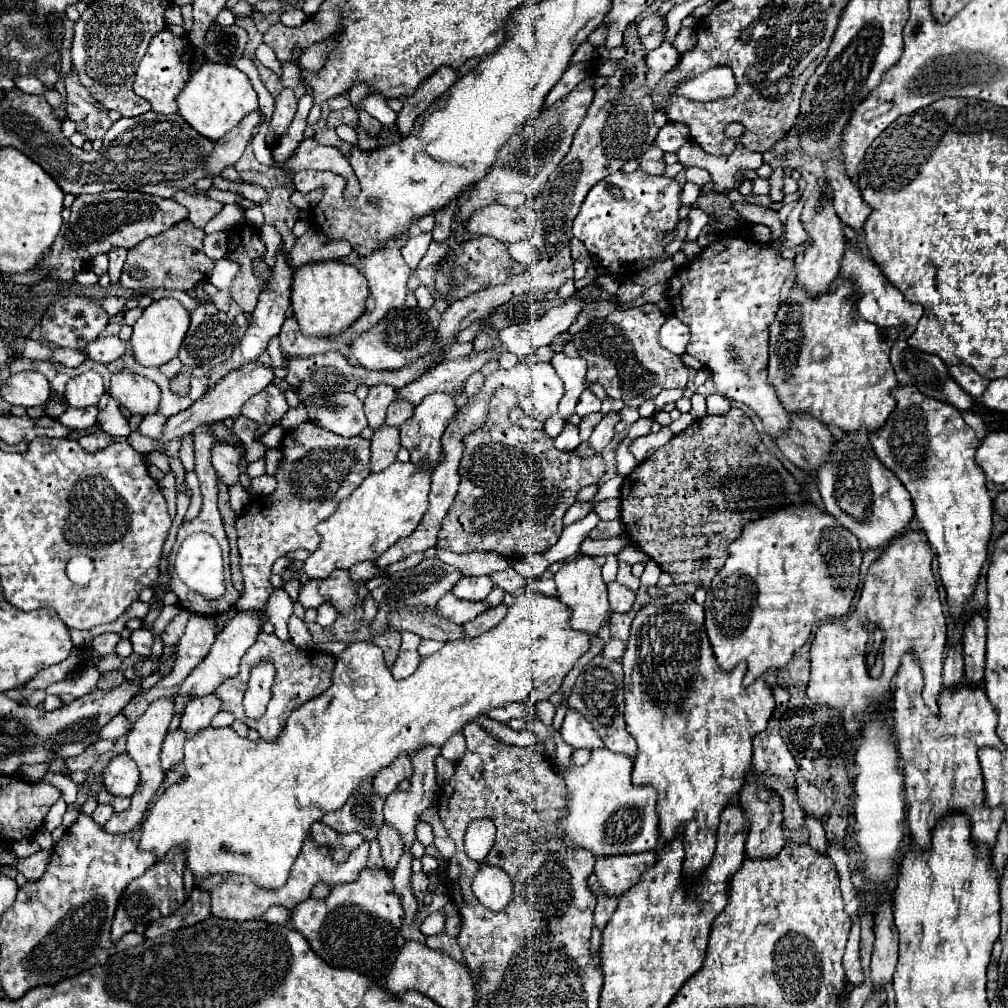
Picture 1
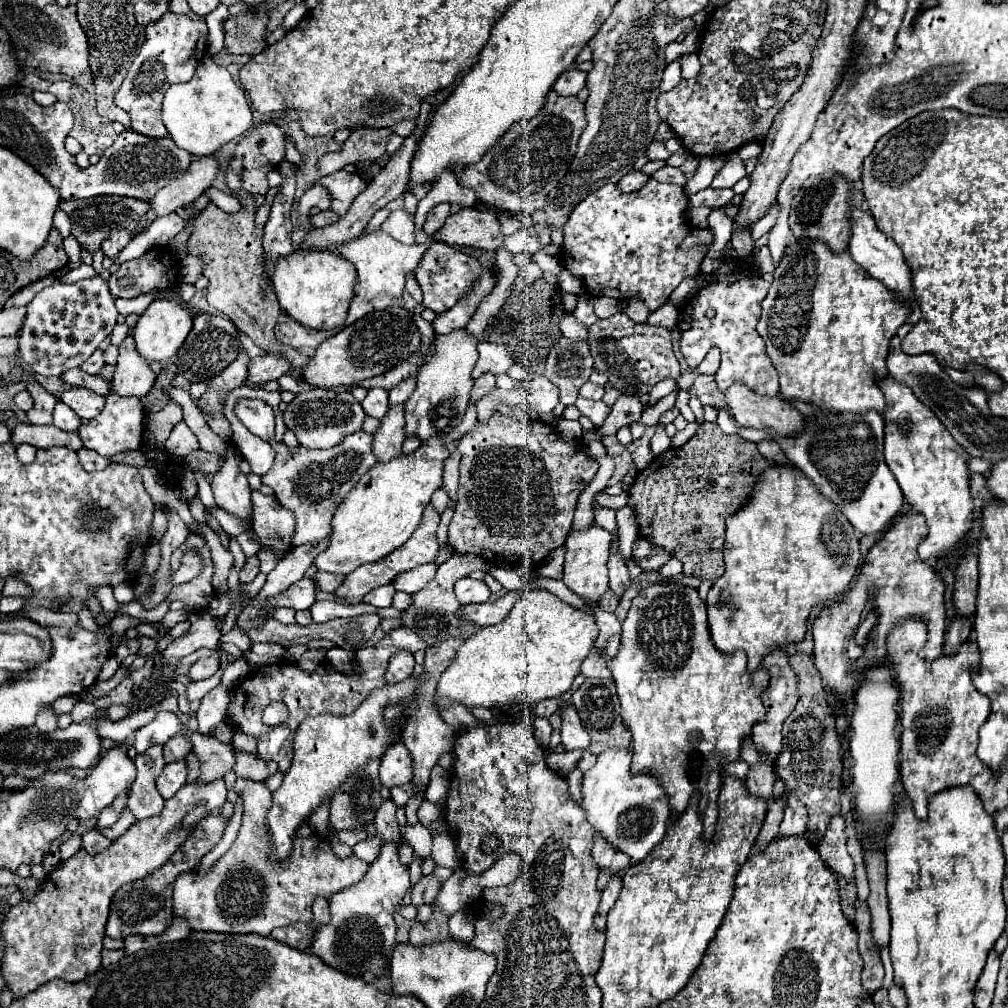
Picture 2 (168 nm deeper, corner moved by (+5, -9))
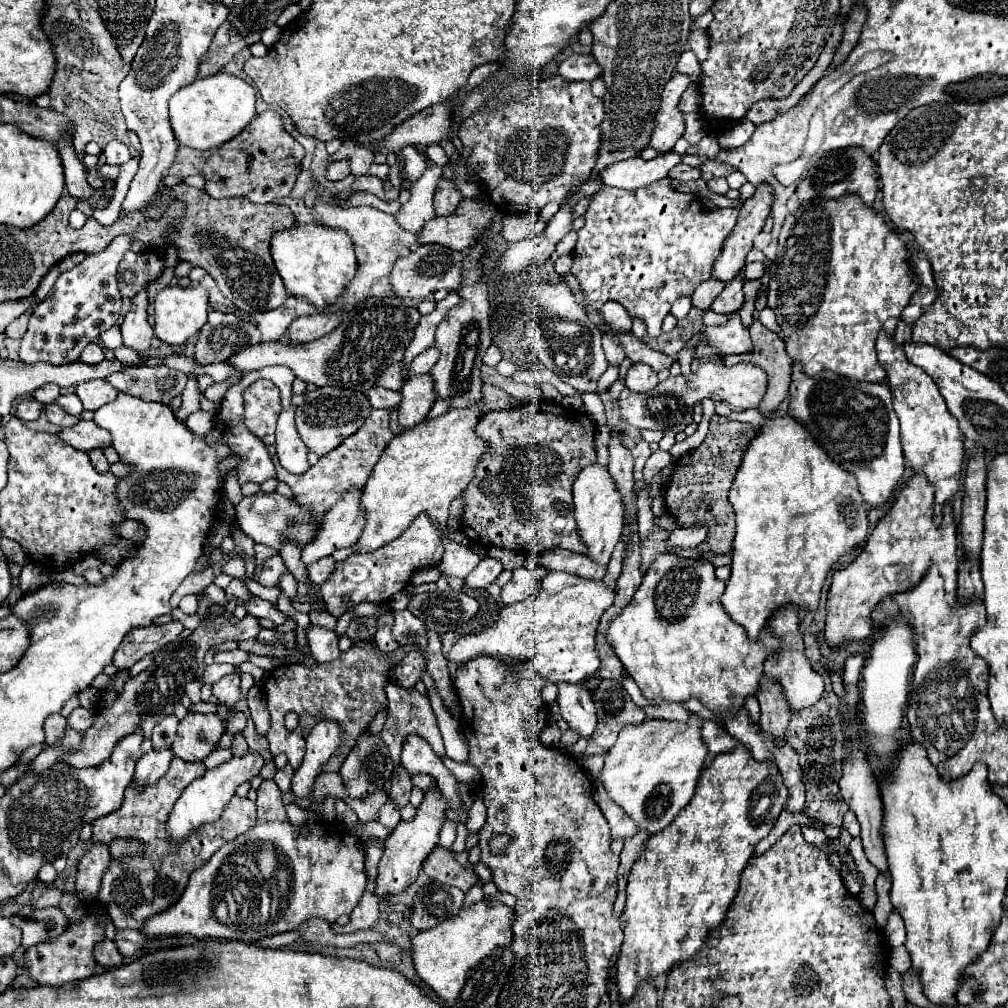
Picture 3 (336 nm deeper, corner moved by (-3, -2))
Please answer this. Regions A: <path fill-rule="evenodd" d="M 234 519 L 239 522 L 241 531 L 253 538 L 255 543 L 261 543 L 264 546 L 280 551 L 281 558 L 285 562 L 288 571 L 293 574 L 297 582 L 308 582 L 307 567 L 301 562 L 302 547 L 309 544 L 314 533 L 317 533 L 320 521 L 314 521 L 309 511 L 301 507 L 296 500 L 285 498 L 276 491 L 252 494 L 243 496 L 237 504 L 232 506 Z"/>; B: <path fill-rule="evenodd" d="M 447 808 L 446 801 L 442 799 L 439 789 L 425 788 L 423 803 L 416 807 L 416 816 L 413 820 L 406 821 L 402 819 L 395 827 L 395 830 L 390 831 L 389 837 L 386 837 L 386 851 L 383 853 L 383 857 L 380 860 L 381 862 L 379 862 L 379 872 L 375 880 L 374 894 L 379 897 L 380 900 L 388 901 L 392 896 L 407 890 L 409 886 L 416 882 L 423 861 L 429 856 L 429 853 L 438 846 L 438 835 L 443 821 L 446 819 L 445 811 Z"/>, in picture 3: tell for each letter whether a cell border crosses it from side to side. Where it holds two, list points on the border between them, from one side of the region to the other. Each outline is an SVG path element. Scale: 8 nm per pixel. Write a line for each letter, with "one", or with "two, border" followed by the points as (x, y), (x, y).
A: two, border (301, 547), (293, 539), (287, 538), (280, 544), (280, 550)
B: one

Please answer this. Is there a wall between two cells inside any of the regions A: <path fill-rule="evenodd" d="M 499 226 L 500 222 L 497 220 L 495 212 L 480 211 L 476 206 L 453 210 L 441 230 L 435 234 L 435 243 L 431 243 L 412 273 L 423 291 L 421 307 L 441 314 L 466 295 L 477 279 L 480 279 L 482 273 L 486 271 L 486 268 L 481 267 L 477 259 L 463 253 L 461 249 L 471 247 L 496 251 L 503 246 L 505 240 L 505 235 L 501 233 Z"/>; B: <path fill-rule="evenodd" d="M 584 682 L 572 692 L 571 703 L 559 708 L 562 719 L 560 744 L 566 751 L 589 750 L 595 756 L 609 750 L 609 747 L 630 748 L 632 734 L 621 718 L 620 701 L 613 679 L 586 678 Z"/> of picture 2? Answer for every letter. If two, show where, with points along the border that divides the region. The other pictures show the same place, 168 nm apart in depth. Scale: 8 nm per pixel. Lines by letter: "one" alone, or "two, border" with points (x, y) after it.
A: two, border (435, 242), (440, 241), (455, 245), (460, 249)
B: two, border (571, 702), (580, 718), (582, 726), (588, 732), (588, 749)

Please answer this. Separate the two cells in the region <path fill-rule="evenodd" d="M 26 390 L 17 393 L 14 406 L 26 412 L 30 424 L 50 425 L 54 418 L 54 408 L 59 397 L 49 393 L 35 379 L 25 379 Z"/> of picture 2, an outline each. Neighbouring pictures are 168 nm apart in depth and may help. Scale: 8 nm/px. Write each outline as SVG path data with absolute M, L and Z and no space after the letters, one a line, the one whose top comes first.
M25 379L26 390L34 399L34 404L30 411L26 412L26 417L30 424L34 425L50 425L54 418L54 408L59 397L49 393L35 379Z
M27 390L17 393L14 398L14 406L21 409L23 412L28 412L32 409L34 404L34 399Z

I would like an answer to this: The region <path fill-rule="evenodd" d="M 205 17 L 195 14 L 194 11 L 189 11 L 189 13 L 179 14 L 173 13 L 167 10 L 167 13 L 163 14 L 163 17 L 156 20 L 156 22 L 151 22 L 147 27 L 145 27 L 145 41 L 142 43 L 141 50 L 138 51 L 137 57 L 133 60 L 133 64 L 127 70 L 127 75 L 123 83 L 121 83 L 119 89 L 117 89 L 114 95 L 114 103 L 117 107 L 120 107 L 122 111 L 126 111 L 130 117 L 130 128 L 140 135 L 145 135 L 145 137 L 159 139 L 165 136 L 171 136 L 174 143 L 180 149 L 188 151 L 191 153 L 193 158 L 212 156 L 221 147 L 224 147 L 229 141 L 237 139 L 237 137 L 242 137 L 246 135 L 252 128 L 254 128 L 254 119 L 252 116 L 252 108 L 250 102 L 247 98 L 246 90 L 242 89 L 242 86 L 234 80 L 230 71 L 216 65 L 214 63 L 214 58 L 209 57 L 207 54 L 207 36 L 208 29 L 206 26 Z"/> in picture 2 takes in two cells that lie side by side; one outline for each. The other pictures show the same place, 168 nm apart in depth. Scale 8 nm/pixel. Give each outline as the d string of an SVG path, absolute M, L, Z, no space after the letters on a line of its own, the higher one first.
M167 10L163 17L145 27L145 41L127 75L114 95L114 103L130 117L130 128L145 137L159 139L168 136L162 121L161 106L171 85L187 83L195 75L207 49L208 29L205 17L194 11L179 14Z
M203 56L195 75L187 83L174 84L167 89L161 106L162 121L167 129L168 136L171 136L174 143L180 149L191 153L193 158L212 156L221 147L224 147L229 141L246 135L254 128L254 119L252 108L247 98L246 90L234 80L230 71L216 65L214 58Z

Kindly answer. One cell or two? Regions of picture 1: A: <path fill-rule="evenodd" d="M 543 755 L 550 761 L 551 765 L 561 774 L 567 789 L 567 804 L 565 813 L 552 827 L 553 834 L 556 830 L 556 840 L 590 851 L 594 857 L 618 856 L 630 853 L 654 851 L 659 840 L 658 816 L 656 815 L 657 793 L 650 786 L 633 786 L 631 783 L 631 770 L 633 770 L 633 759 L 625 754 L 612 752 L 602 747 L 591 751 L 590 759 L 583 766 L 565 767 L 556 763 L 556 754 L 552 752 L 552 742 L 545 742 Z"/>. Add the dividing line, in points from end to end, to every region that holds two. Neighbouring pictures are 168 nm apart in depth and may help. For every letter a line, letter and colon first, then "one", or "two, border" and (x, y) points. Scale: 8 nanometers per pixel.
A: one

